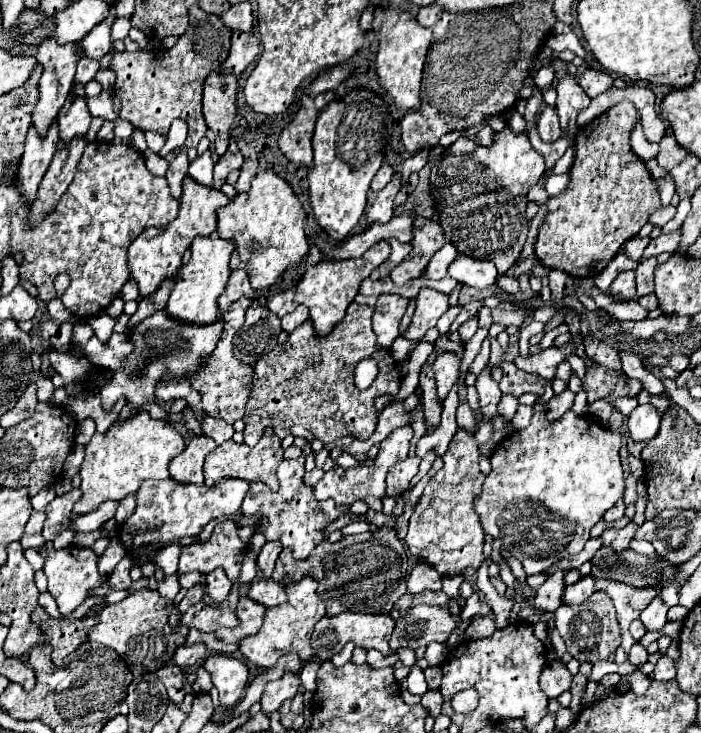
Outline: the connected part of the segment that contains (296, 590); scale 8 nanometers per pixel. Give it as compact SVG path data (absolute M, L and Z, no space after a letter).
M306 575L298 583L286 585L286 593L288 593L286 603L282 603L278 607L270 607L266 611L262 629L256 635L240 641L240 653L244 655L244 659L258 665L260 669L272 667L278 661L278 657L288 651L296 651L300 655L300 659L304 659L304 661L308 661L314 655L314 651L310 647L310 635L314 631L314 625L326 615L326 605L316 593L316 581Z

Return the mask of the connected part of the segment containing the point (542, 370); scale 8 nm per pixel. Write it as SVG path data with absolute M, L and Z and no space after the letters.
M582 335L578 339L572 339L568 341L564 347L550 347L550 349L544 349L536 355L528 355L528 357L522 357L522 355L516 355L514 357L514 365L526 373L538 373L540 377L544 379L554 379L556 377L556 367L560 361L564 361L566 355L572 353L572 347L578 345L582 341Z

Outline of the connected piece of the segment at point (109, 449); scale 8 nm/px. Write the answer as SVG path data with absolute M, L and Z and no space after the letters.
M146 411L118 421L110 427L108 433L94 433L86 445L86 457L80 469L82 477L82 499L74 505L76 515L86 515L96 511L100 503L108 499L124 499L130 493L136 493L142 481L146 479L166 479L170 477L170 461L186 449L184 437L168 421L152 419Z

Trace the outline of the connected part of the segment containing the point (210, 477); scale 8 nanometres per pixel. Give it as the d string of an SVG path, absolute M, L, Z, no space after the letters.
M266 431L266 435L262 435L258 445L254 447L226 441L206 455L206 487L212 487L220 479L244 479L248 483L254 483L254 481L266 483L272 491L278 491L276 469L278 469L278 463L282 463L282 453L284 451L280 447L280 439L272 431Z

